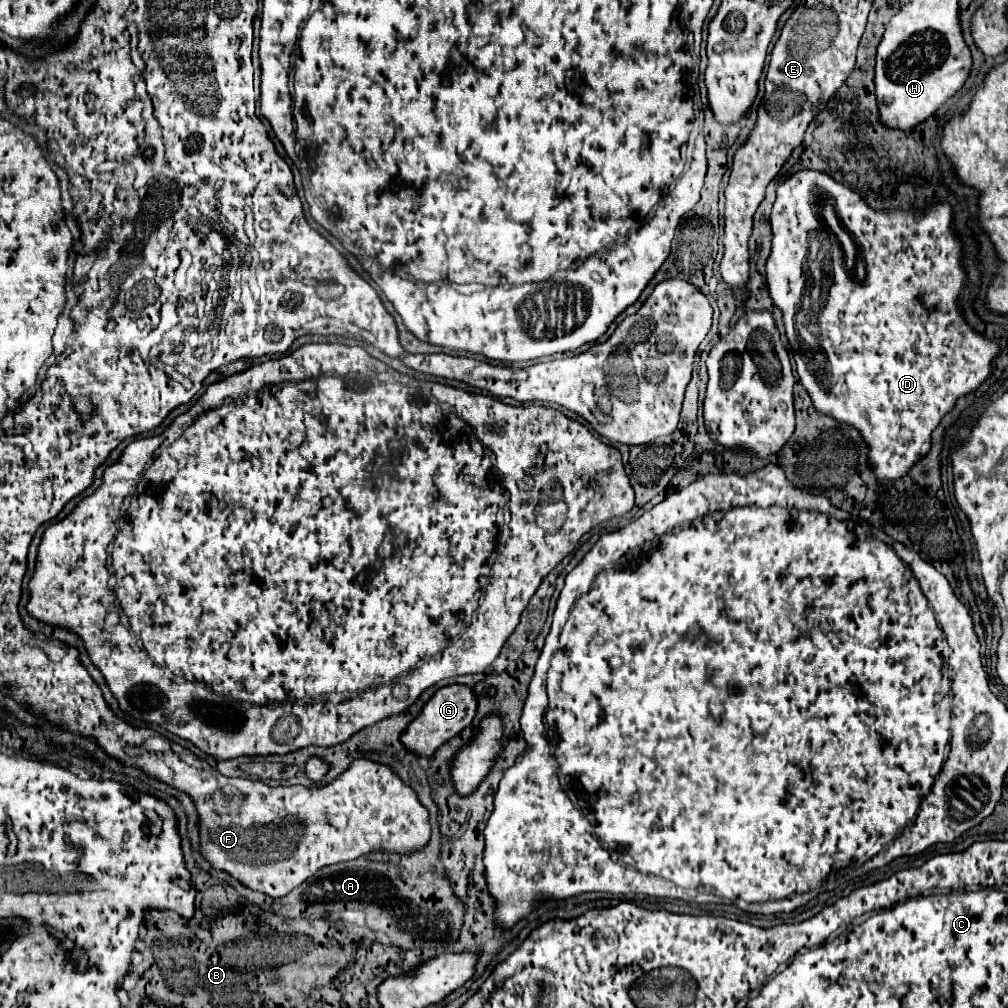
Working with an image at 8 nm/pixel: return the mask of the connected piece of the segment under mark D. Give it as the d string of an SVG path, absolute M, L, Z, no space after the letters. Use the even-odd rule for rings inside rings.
M802 169L778 187L770 215L774 237L766 263L768 291L784 315L786 337L798 365L800 383L810 393L818 411L830 413L834 419L846 421L862 433L870 445L868 461L878 479L906 475L930 451L930 431L936 429L942 415L954 407L958 397L974 391L988 379L992 359L1000 351L994 341L976 333L958 309L956 301L966 273L960 265L960 243L950 227L950 211L948 205L934 205L926 213L872 211L864 199L836 183L828 173ZM828 203L834 215L840 217L840 227L854 243L854 253L860 257L854 263L854 273L864 285L848 269L848 247L840 243L822 219ZM812 261L820 261L818 271L810 269Z

